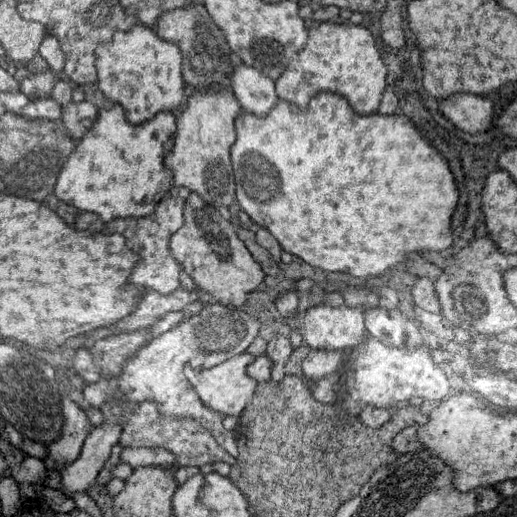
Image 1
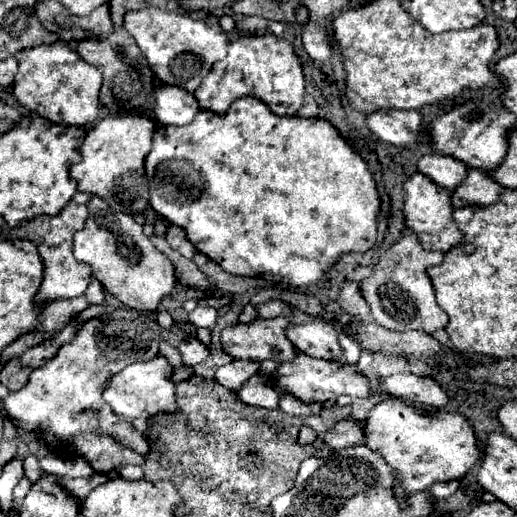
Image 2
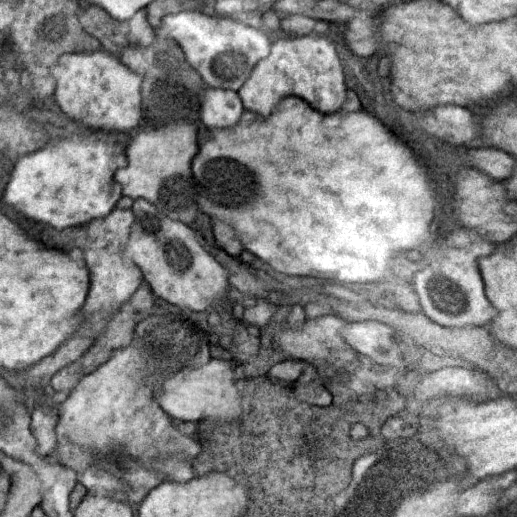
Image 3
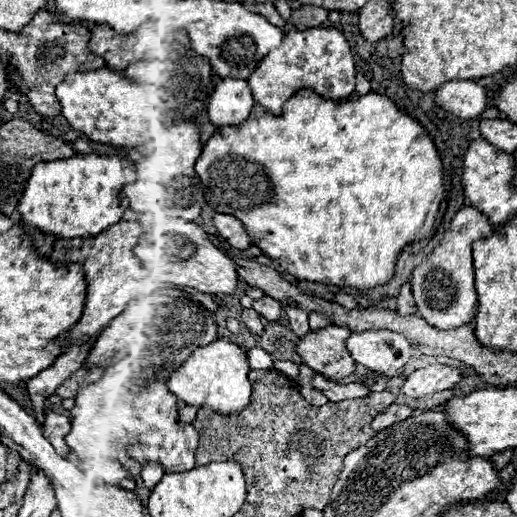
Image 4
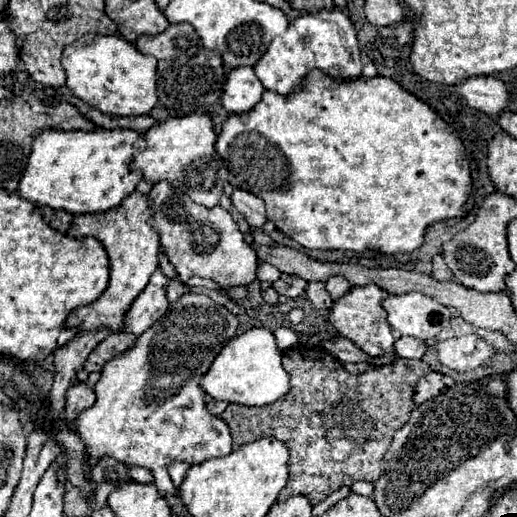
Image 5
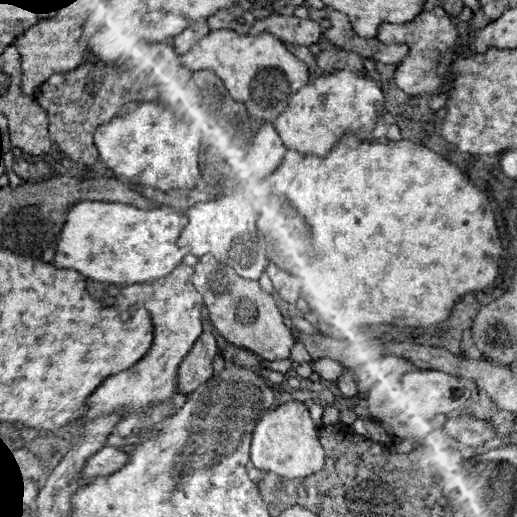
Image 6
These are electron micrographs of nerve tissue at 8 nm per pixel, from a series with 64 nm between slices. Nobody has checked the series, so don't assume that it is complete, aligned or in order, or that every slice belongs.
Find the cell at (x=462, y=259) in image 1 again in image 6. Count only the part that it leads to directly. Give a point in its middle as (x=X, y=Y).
(x=504, y=329)

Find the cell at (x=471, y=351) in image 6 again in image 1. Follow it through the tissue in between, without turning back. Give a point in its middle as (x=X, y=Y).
(x=424, y=294)

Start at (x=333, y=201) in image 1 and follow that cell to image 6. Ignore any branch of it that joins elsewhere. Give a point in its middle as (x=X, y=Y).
(x=386, y=230)

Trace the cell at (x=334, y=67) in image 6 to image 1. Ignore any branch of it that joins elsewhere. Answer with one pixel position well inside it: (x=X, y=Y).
(x=326, y=13)

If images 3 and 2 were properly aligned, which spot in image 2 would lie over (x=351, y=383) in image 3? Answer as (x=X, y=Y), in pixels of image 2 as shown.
(x=299, y=386)

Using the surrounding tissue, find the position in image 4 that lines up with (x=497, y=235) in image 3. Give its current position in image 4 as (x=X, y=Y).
(x=493, y=213)

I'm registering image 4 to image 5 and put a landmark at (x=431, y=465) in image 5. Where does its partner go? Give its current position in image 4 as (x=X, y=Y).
(x=386, y=485)

